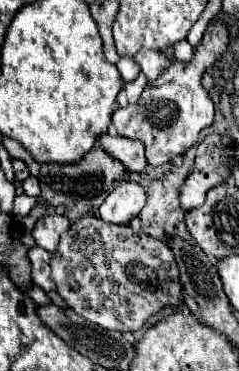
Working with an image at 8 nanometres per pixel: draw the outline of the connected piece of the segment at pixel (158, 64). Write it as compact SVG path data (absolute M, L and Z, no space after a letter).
M140 51L134 59L140 63L142 73L146 75L148 81L156 79L160 75L160 71L172 63L170 59L166 59L162 53L156 53L156 51Z

